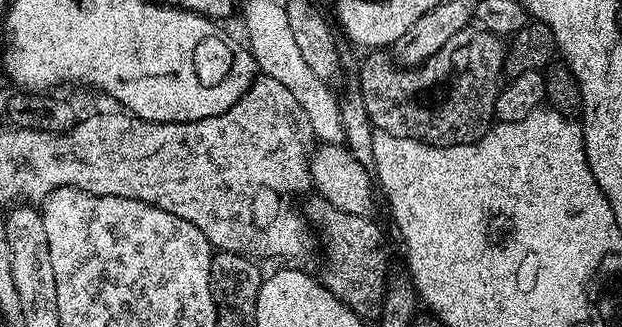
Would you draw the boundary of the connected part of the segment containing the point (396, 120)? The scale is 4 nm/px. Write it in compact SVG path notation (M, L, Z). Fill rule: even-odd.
M478 25L461 29L437 53L423 63L406 69L390 67L383 59L371 59L359 67L357 90L365 101L365 113L369 113L371 125L376 131L393 133L393 137L416 139L419 143L432 143L435 147L452 147L458 143L473 143L487 134L495 119L495 99L499 95L504 78L503 59L507 55L504 40L492 31Z

